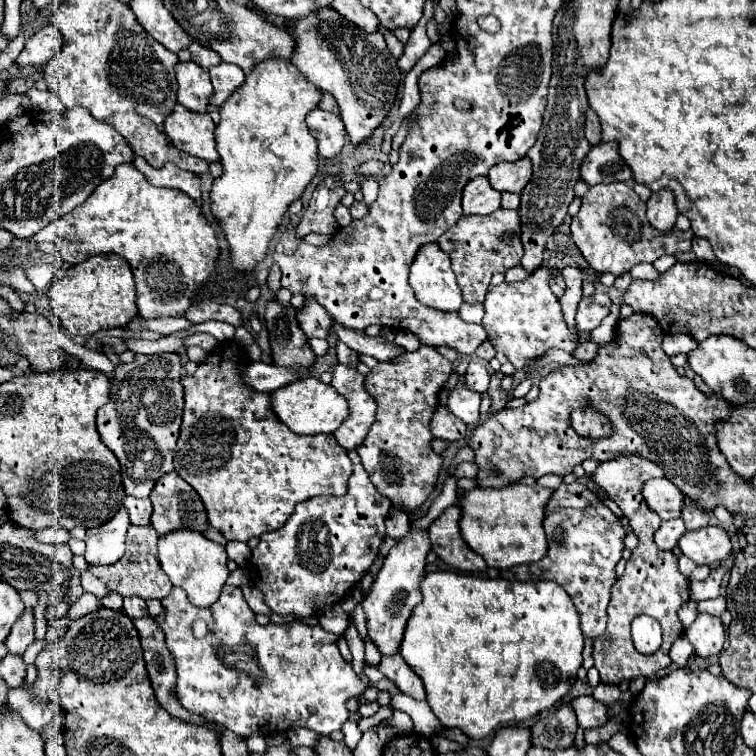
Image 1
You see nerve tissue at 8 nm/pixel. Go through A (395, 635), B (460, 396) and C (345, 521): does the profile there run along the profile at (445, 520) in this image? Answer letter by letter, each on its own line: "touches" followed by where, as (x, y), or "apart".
A: touches (429, 539)
B: apart
C: apart

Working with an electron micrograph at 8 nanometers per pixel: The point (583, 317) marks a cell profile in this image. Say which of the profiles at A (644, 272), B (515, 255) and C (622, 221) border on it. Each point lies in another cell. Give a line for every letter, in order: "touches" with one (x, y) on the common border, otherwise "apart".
A: apart
B: apart
C: apart

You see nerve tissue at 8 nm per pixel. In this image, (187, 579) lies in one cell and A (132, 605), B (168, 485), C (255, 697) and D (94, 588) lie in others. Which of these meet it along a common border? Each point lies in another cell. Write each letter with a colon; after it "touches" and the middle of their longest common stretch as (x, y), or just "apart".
A: apart
B: touches (182, 528)
C: touches (194, 603)
D: apart

